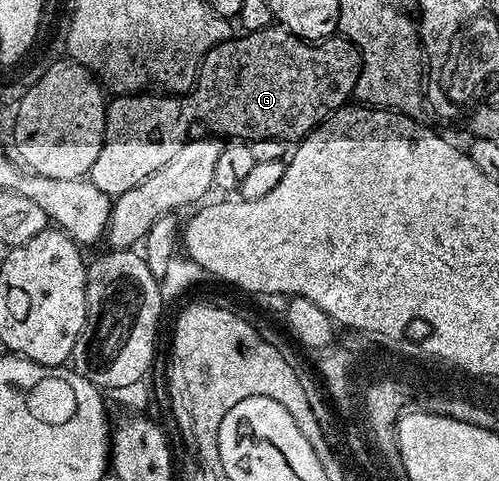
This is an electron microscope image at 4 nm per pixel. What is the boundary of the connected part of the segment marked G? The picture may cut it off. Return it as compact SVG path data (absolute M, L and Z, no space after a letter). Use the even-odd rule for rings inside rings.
M282 26L248 32L240 37L240 40L229 39L209 50L190 92L163 94L167 96L119 94L114 97L115 101L107 104L107 125L101 152L97 154L97 162L93 162L89 173L97 190L114 198L137 186L137 182L145 182L145 178L153 174L153 170L161 170L161 166L165 166L165 162L169 162L177 154L187 140L187 127L195 120L202 120L212 133L223 138L248 142L261 138L298 142L326 120L336 108L344 107L352 99L361 61L359 51L350 40L328 38L308 42L300 40Z

